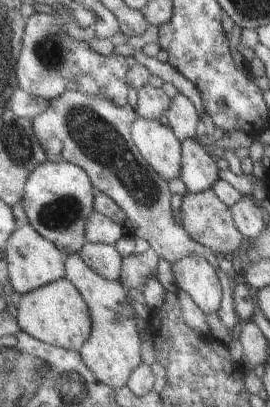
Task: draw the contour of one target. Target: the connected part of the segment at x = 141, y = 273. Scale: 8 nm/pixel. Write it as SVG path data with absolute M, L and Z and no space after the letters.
M151 249L140 253L130 253L120 262L119 281L123 288L136 288L141 292L145 282L155 278L158 256Z

